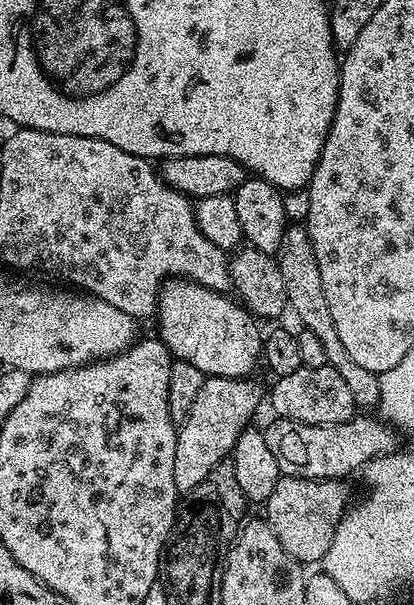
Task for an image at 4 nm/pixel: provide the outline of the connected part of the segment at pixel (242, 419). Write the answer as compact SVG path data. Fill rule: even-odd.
M207 377L204 380L193 408L175 435L177 451L173 455L173 483L180 495L191 493L217 463L228 460L237 443L237 435L252 424L251 416L259 405L259 389L253 382L241 377Z

